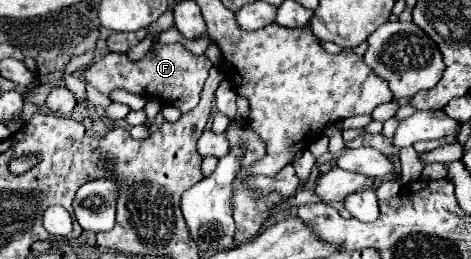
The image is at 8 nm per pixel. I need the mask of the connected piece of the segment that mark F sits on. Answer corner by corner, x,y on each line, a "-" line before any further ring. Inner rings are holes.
156,43
138,61
128,59
126,53
104,53
96,57
96,61
86,67
84,81
104,95
110,95
116,89
124,89
128,93
158,99
162,105
172,105
182,113
186,113
198,105
200,91
210,69
212,69
212,61
206,55
198,57
190,53
182,43
174,43
174,45

